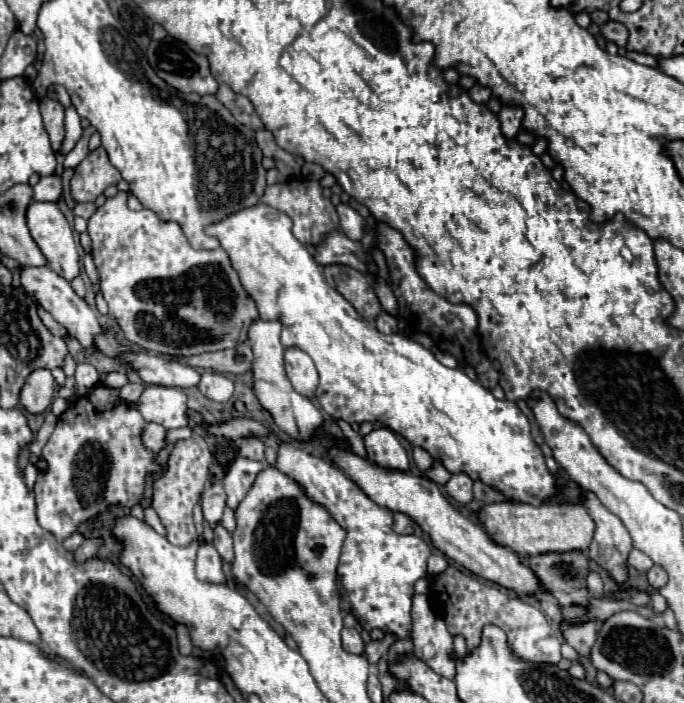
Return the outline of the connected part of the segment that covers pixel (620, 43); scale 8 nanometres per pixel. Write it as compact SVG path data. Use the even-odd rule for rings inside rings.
M607 21L601 25L601 35L605 37L605 41L609 43L615 43L617 47L625 47L625 41L627 41L627 29L625 25L617 23L617 21Z

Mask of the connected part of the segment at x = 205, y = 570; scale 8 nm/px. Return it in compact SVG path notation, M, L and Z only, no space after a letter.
M203 543L197 551L197 577L207 583L227 583L221 565L223 561L217 549L209 543Z

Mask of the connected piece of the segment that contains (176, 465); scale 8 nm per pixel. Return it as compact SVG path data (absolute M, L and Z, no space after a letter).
M193 433L189 439L175 443L175 449L169 455L167 471L153 483L153 509L157 511L161 523L167 527L167 539L173 545L183 547L197 537L193 523L193 507L199 501L205 481L209 479L209 465L211 465L211 451L205 439Z

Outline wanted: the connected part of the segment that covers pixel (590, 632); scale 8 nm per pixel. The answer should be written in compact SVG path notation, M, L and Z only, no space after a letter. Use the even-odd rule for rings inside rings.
M597 621L561 623L561 633L563 633L565 641L577 649L579 655L589 655L591 645L597 637Z

